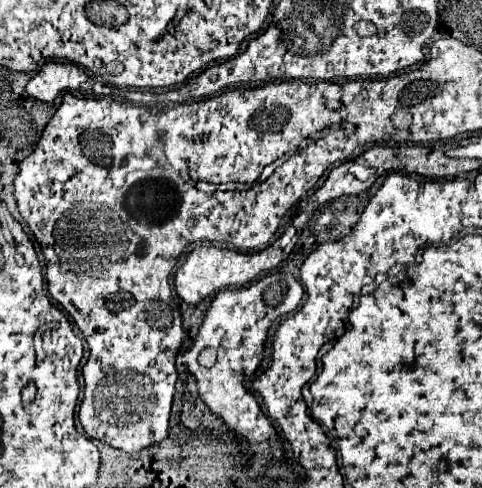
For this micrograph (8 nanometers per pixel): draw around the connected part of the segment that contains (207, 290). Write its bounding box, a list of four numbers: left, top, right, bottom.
[175,230,300,304]

